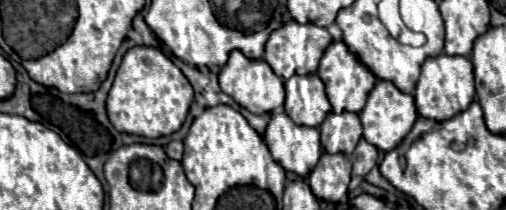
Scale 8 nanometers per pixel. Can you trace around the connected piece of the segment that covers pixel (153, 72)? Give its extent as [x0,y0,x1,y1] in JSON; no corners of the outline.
[106,46,194,138]

